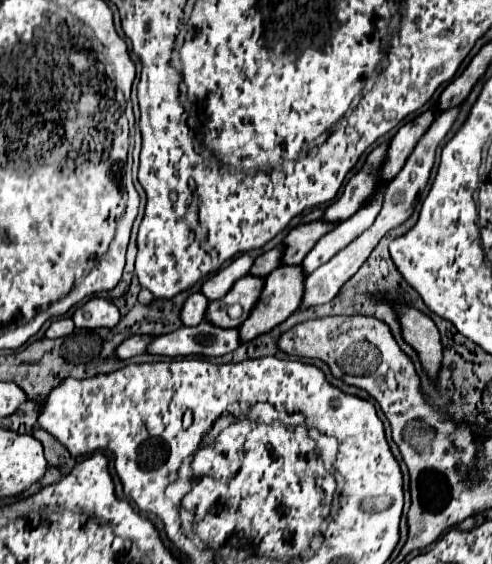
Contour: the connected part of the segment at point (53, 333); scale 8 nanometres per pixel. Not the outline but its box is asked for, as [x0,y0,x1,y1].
[45,319,75,339]

